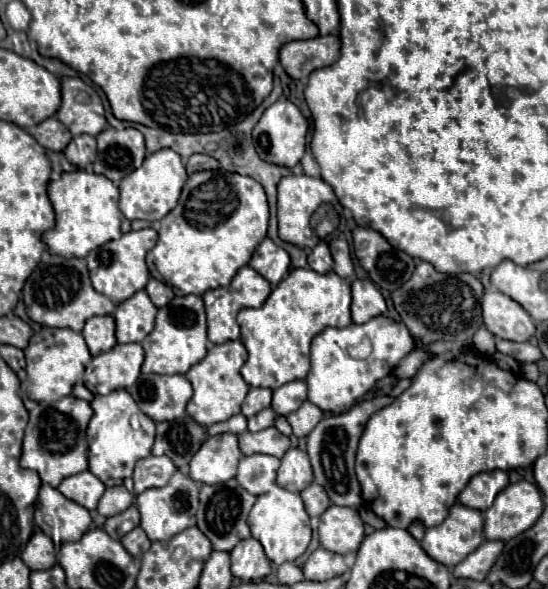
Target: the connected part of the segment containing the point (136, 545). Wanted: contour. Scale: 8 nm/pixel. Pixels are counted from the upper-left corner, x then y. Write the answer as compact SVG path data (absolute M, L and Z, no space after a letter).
M135 527L133 531L129 531L123 539L121 539L123 547L133 555L133 557L141 557L149 547L151 547L151 541L147 539L147 535L143 533L141 527Z

